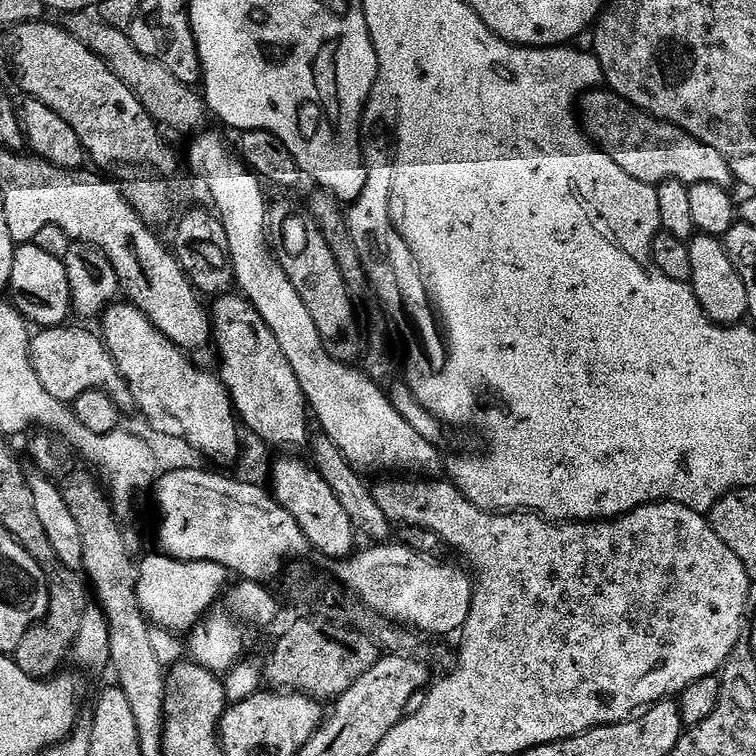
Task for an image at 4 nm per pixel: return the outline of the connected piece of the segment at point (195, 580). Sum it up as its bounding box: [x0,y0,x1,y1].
[137,552,230,633]

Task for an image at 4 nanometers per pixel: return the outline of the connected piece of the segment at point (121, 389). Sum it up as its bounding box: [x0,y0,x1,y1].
[31,327,134,409]

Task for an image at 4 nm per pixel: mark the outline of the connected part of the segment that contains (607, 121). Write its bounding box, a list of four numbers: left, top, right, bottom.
[578,86,733,188]

